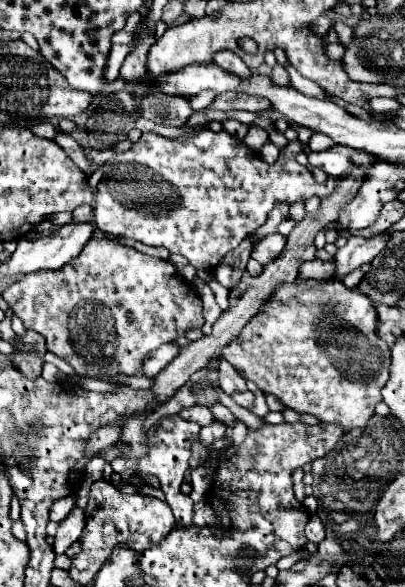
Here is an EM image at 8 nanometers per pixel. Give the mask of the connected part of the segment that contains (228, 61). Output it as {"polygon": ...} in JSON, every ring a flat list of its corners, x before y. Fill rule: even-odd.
{"polygon":[[217,51,217,55,213,55,213,61,215,61,217,65,225,67,227,71,233,71,235,75,239,75,239,77,243,77,243,79,247,79,249,73,251,73,251,69,249,69,249,67,241,61,241,57,235,55,233,51]]}

